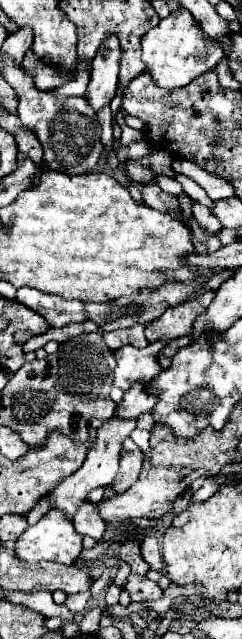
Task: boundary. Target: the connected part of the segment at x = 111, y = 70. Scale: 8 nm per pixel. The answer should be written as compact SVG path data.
M110 36L98 50L98 56L92 60L92 74L86 90L86 100L96 112L108 106L116 96L118 60L120 60L118 38Z

